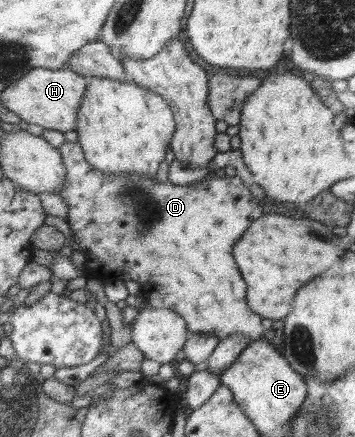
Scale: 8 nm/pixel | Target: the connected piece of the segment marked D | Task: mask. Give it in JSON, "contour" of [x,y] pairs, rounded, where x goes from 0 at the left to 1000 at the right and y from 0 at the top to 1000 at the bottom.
{"contour":[[[180,325],[161,336],[163,350],[172,352],[175,378],[183,380],[183,416],[172,423],[172,430],[161,437],[161,444],[175,453],[175,460],[186,467],[186,497],[183,506],[200,529],[200,554],[194,563],[203,572],[223,574],[237,588],[234,606],[239,606],[242,636],[270,636],[287,650],[304,645],[321,645],[338,641],[349,645],[369,638],[383,648],[400,650],[400,661],[411,661],[406,645],[417,645],[417,670],[411,670],[411,693],[417,703],[434,707],[468,705],[493,712],[524,739],[530,762],[586,762],[597,767],[608,780],[625,780],[637,776],[642,767],[682,767],[682,771],[699,771],[699,787],[710,780],[744,778],[744,753],[735,746],[735,725],[721,721],[713,712],[704,712],[693,703],[693,689],[687,689],[687,643],[654,597],[654,584],[648,584],[648,570],[659,561],[659,551],[676,542],[676,533],[699,519],[704,506],[727,501],[738,492],[738,478],[727,474],[727,465],[710,455],[710,446],[699,442],[699,430],[682,419],[673,405],[634,403],[634,407],[614,407],[606,403],[583,407],[561,416],[544,416],[513,426],[487,423],[473,412],[462,419],[434,419],[423,407],[397,407],[383,398],[352,396],[287,396],[282,389],[265,387],[251,378],[237,362],[237,346],[217,325]]]}

